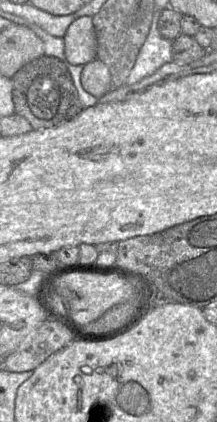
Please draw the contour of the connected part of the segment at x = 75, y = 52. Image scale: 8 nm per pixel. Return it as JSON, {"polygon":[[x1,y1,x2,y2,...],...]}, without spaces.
{"polygon":[[91,17,76,19,63,37,65,56,72,65,82,65,97,59,97,38]]}

